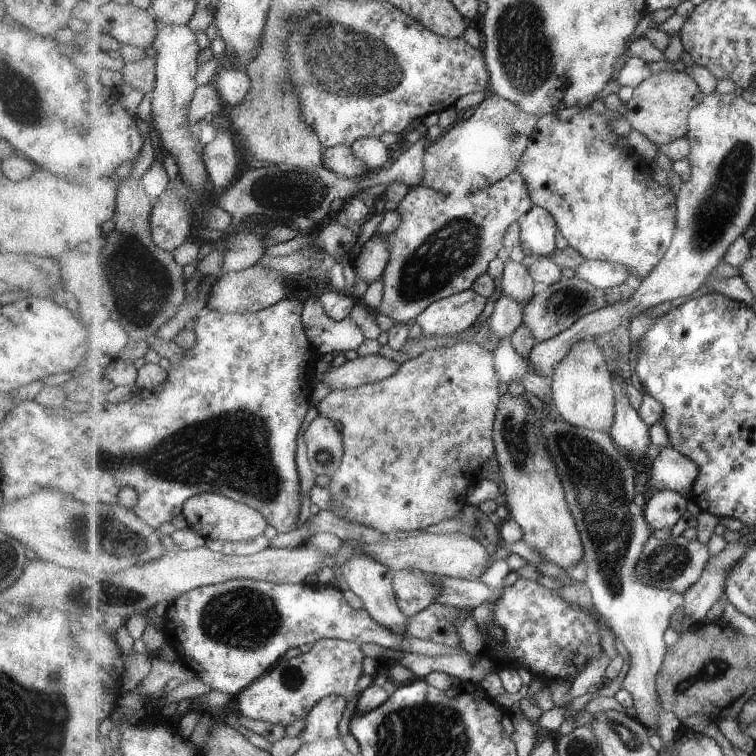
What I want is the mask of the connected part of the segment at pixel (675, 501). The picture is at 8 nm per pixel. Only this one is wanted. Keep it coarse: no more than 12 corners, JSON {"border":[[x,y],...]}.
{"border":[[663,489],[644,505],[654,530],[671,530],[685,514],[686,494]]}

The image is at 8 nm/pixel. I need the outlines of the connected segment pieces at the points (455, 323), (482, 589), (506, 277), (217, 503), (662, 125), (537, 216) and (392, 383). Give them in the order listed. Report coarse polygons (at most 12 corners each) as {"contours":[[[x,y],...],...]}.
{"contours":[[[472,288],[434,302],[417,318],[424,335],[471,326],[487,297]],[[512,571],[501,588],[482,581],[437,577],[436,602],[448,607],[494,608],[521,577]],[[508,260],[501,276],[502,294],[527,303],[535,295],[534,276]],[[219,493],[183,505],[207,540],[246,541],[270,525],[248,504]],[[663,70],[632,90],[626,120],[656,145],[684,139],[706,97]],[[535,205],[520,240],[538,258],[555,250],[558,223]],[[479,343],[329,393],[333,513],[384,535],[464,513],[504,385]]]}

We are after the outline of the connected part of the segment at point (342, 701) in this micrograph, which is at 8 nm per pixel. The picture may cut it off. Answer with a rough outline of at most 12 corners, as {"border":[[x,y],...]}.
{"border":[[325,697],[306,718],[305,743],[336,739],[348,698]]}

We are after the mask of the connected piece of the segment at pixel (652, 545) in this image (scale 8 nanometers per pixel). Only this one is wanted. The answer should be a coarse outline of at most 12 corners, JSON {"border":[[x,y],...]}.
{"border":[[652,534],[636,579],[683,596],[712,557],[698,538]]}

